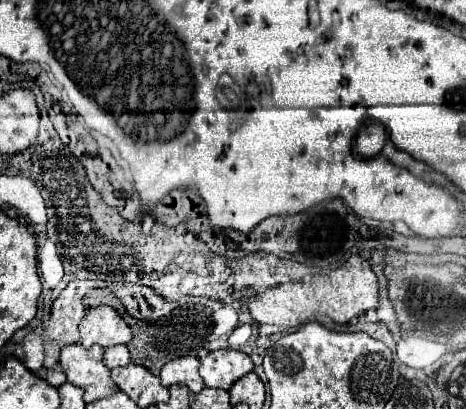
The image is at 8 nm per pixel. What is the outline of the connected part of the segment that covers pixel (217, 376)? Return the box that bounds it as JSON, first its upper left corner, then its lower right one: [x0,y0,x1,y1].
[199,350,253,390]

